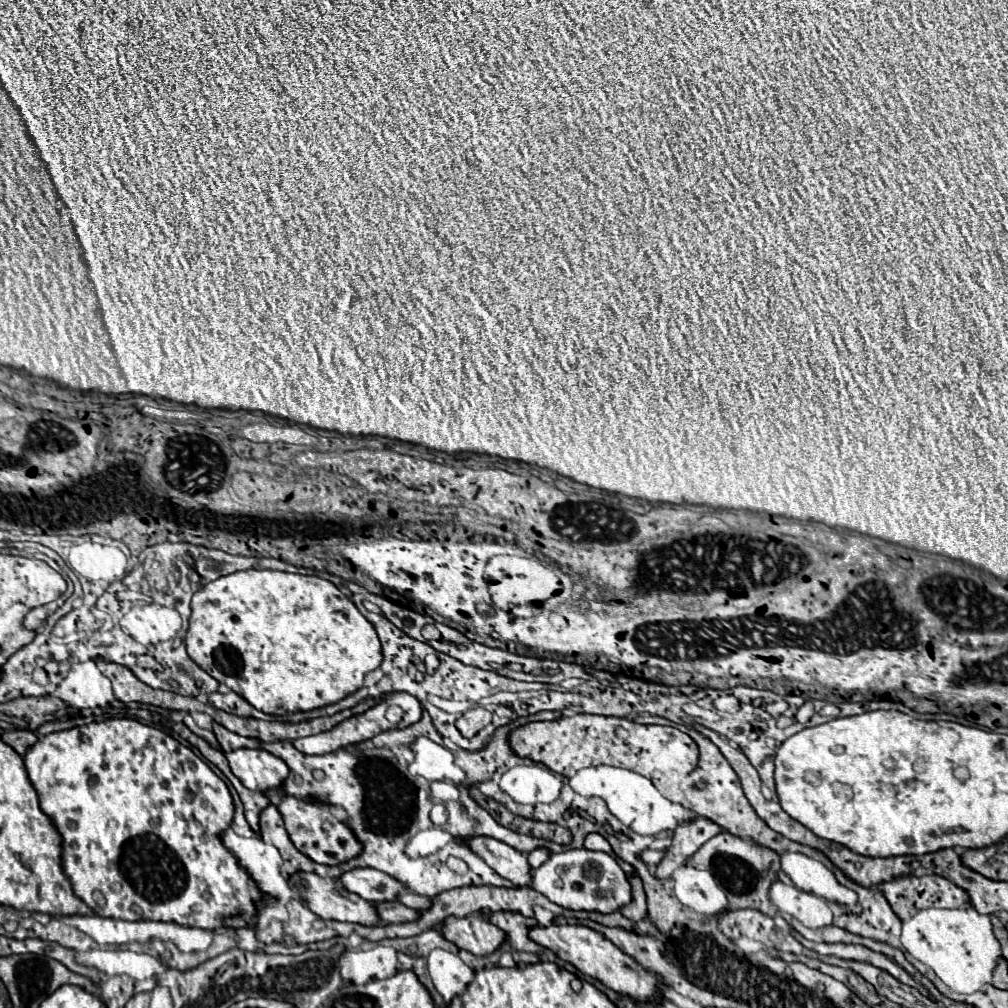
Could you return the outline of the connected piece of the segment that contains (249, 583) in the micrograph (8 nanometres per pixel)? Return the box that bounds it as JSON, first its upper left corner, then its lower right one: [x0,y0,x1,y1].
[184,570,380,714]

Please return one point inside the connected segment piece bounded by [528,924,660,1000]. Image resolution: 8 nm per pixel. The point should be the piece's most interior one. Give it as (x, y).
(592, 954)

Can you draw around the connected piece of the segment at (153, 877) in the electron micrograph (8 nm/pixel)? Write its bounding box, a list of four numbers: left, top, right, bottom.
[24,718,260,930]

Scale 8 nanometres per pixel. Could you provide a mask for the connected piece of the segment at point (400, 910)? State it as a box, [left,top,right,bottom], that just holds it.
[374,902,416,924]

